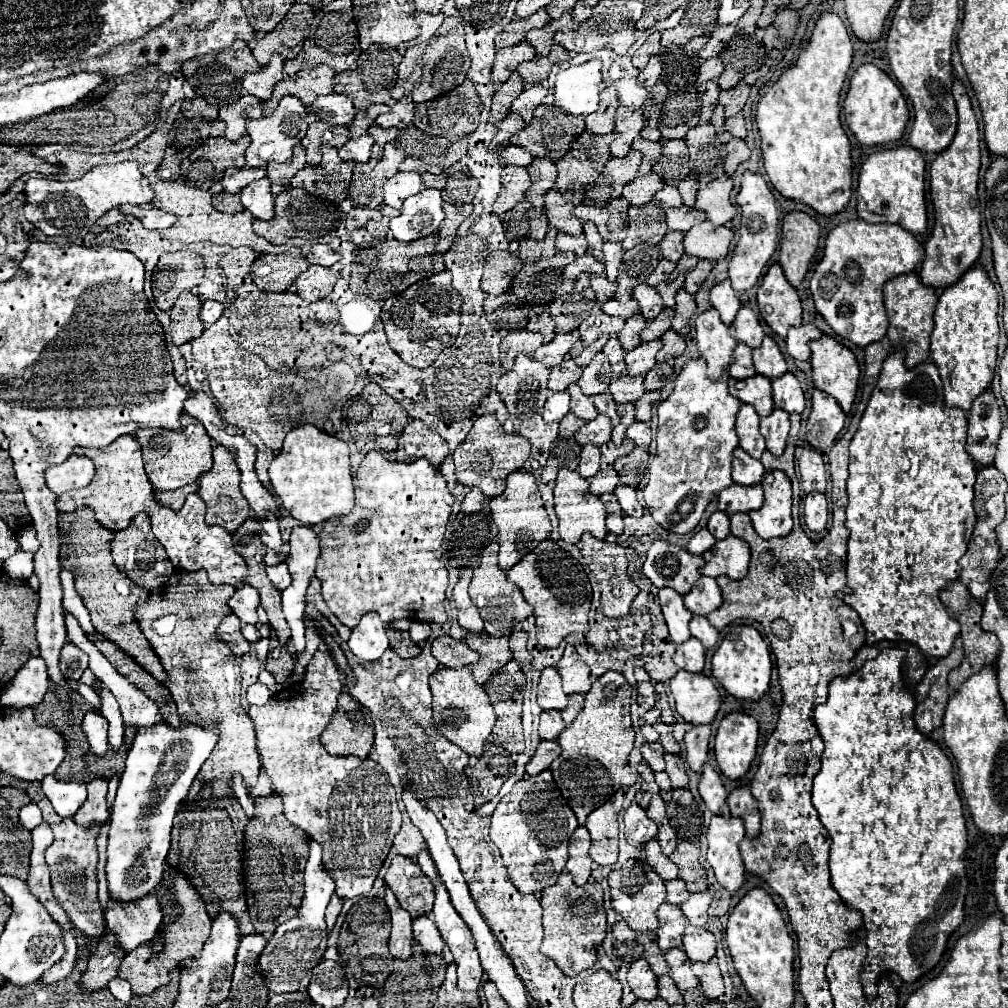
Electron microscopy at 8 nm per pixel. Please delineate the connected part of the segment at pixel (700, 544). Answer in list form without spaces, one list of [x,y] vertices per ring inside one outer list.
[[[701,528],[701,530],[697,530],[697,532],[691,536],[691,540],[689,540],[689,544],[687,544],[687,550],[689,550],[691,554],[703,554],[703,552],[709,550],[713,544],[715,544],[713,534],[711,534],[707,528]]]

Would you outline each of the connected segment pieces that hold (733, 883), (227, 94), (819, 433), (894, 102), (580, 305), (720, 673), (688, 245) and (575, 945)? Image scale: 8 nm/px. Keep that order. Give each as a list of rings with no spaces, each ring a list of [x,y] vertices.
[[[719,816],[711,818],[707,830],[707,862],[715,872],[715,878],[731,894],[743,886],[745,866],[739,856],[739,842],[745,838],[743,818]]]
[[[235,40],[231,48],[225,48],[223,52],[211,52],[203,56],[195,56],[191,60],[185,60],[181,64],[181,72],[185,74],[185,80],[195,90],[195,96],[223,106],[227,102],[235,102],[235,98],[241,98],[241,82],[247,72],[259,70],[259,62],[253,58],[249,46],[243,40]]]
[[[813,390],[811,412],[807,418],[807,442],[817,450],[827,450],[843,430],[845,412],[823,390]]]
[[[861,64],[855,74],[849,80],[849,92],[843,102],[845,122],[855,134],[855,138],[865,146],[875,144],[889,144],[893,140],[899,140],[905,132],[905,124],[909,120],[909,108],[907,100],[901,94],[899,86],[875,64]]]
[[[581,273],[575,282],[573,292],[555,300],[551,306],[551,318],[555,322],[555,334],[575,330],[581,324],[583,314],[587,316],[591,308],[599,308],[595,304],[595,292],[591,290],[590,275]]]
[[[735,624],[729,628],[721,646],[713,654],[713,676],[735,698],[759,700],[767,692],[771,682],[769,648],[761,634],[751,624]]]
[[[701,222],[693,226],[689,232],[685,232],[683,248],[685,248],[685,254],[689,256],[717,262],[727,256],[731,238],[733,238],[733,232],[729,226],[715,226],[711,222]]]
[[[561,872],[557,882],[543,890],[541,896],[543,906],[543,942],[541,954],[549,956],[567,976],[577,976],[579,972],[593,968],[597,946],[605,938],[605,908],[603,908],[603,892],[581,890],[571,880],[571,874]]]

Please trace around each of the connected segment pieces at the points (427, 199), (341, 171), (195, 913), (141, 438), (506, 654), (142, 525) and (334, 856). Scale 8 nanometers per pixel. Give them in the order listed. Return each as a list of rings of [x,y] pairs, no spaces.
[[[423,188],[419,194],[409,196],[403,202],[401,214],[389,220],[389,228],[395,240],[417,240],[437,232],[443,222],[441,194],[435,188]]]
[[[329,150],[315,162],[315,166],[305,166],[299,174],[293,176],[291,186],[305,188],[309,194],[323,194],[327,204],[339,204],[347,198],[353,162],[345,162],[337,156],[337,150]]]
[[[169,866],[169,876],[173,886],[167,890],[169,898],[175,900],[175,908],[181,908],[183,914],[179,914],[171,924],[165,924],[163,928],[163,950],[161,952],[153,952],[153,944],[145,942],[141,946],[137,946],[133,952],[129,952],[121,966],[119,966],[119,978],[127,980],[131,984],[131,990],[135,996],[147,996],[151,992],[155,992],[161,986],[167,986],[167,982],[171,980],[171,970],[179,966],[179,962],[183,962],[185,958],[195,958],[201,954],[205,940],[209,938],[209,930],[211,930],[211,918],[205,910],[205,902],[199,896],[199,892],[195,890],[195,886],[191,884],[191,880],[185,878],[183,872],[175,870]]]
[[[181,414],[181,430],[167,428],[139,428],[135,432],[137,442],[143,450],[145,472],[155,490],[177,490],[185,484],[195,482],[203,472],[211,468],[211,438],[207,436],[203,424],[189,414]]]
[[[485,632],[485,634],[469,634],[465,642],[469,644],[469,648],[479,652],[479,662],[471,666],[473,678],[479,686],[483,686],[489,680],[489,676],[497,672],[503,664],[513,660],[513,654],[507,646],[509,644],[507,638],[495,638]]]
[[[139,512],[127,528],[115,532],[115,536],[111,540],[111,556],[113,556],[115,566],[123,574],[127,574],[137,586],[145,588],[147,592],[157,592],[157,590],[161,592],[173,574],[173,564],[167,558],[165,548],[155,540],[155,536],[151,532],[151,520],[145,512]]]
[[[317,650],[299,684],[273,694],[265,706],[251,706],[249,716],[257,732],[261,764],[283,800],[285,818],[321,844],[323,866],[337,884],[337,896],[355,898],[371,890],[399,832],[401,812],[395,788],[375,760],[331,756],[319,740],[341,690],[343,678],[333,656],[329,650]]]

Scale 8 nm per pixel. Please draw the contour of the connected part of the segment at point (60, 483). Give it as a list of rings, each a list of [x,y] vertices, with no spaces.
[[[71,454],[63,464],[49,466],[45,470],[45,482],[55,494],[87,486],[95,476],[95,464],[91,458]]]

